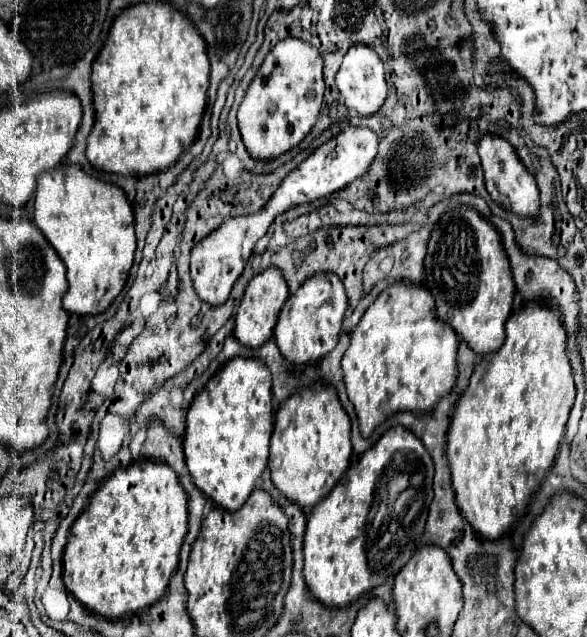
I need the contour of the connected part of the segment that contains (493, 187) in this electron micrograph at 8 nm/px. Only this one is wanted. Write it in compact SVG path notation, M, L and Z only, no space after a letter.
M488 134L480 138L478 152L482 158L484 176L486 176L486 190L492 196L492 200L516 216L538 218L540 216L540 190L536 186L534 176L526 170L526 166L516 156L516 150L504 138Z

